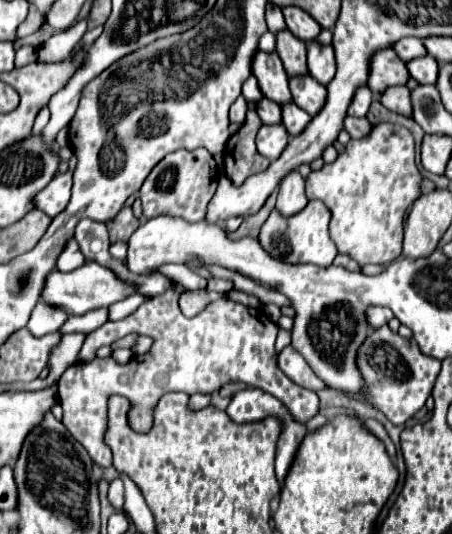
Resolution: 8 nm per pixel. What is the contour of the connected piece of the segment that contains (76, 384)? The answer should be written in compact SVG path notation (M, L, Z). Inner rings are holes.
M175 283L175 287L167 289L163 295L147 299L135 313L125 319L107 321L88 334L79 353L79 361L93 361L71 365L57 381L57 395L63 407L63 425L101 467L111 467L113 463L113 455L103 443L107 399L111 393L121 393L133 403L129 423L139 433L147 433L151 429L153 407L161 395L169 391L183 391L187 395L213 393L223 383L233 381L241 381L271 393L273 397L283 401L293 417L301 423L305 423L319 411L319 397L313 391L291 383L291 379L287 379L287 375L283 375L283 371L277 367L277 325L261 309L253 309L251 313L251 309L241 303L217 299L209 303L201 313L187 319L179 309L179 295L183 291L185 287ZM131 333L149 335L153 339L147 355L131 357L125 365L119 365L113 357L95 359L95 351L99 347L111 345L113 341L123 339Z

